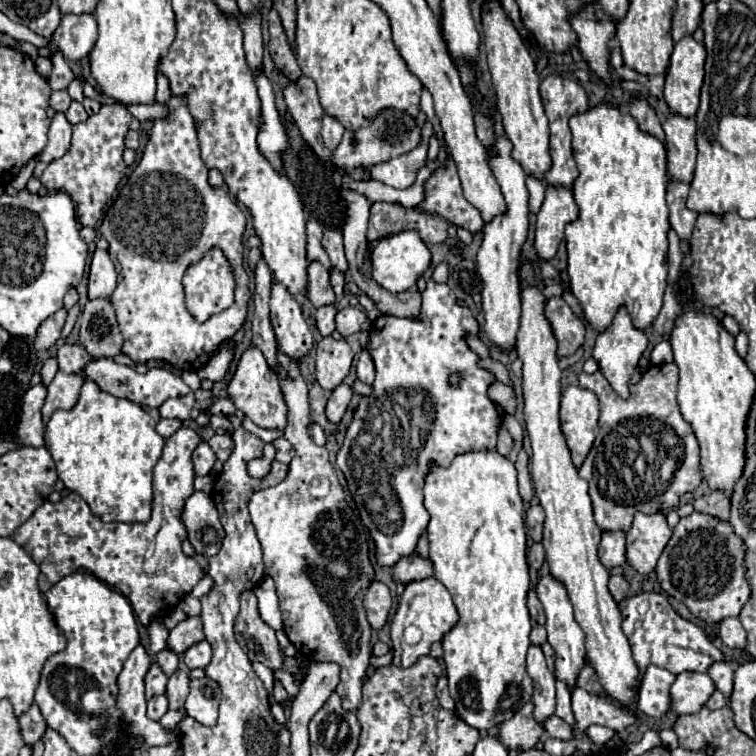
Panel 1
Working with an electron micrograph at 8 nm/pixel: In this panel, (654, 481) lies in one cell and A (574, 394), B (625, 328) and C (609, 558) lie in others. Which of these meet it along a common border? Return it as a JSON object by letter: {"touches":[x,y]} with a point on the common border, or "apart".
{"A":{"touches":[598,420]},"B":{"touches":[613,388]},"C":{"touches":[614,531]}}

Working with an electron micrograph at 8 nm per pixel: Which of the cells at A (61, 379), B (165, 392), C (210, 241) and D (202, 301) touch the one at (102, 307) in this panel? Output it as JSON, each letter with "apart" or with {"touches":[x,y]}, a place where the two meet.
{"A":"apart","B":{"touches":[101,357]},"C":{"touches":[117,324]},"D":"apart"}

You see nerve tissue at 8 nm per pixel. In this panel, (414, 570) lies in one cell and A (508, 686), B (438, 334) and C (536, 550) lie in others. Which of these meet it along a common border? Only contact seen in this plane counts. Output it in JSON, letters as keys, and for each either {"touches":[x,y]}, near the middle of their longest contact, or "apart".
{"A":{"touches":[432,566]},"B":{"touches":[404,556]},"C":"apart"}

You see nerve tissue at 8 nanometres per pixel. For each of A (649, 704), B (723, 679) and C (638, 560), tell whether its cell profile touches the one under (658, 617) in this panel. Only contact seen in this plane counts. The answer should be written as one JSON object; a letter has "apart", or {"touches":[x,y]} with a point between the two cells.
{"A":{"touches":[660,666]},"B":{"touches":[719,661]},"C":"apart"}

